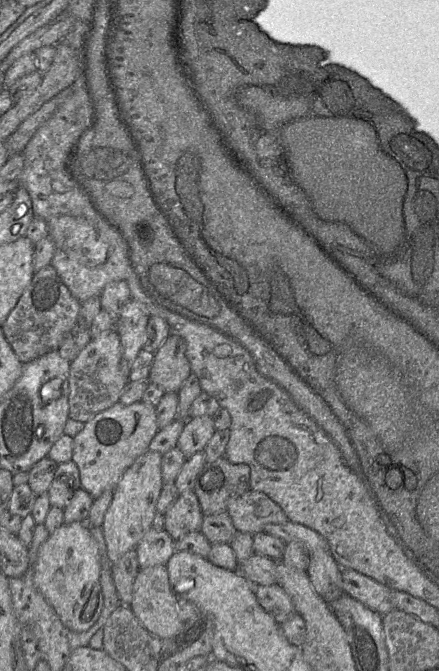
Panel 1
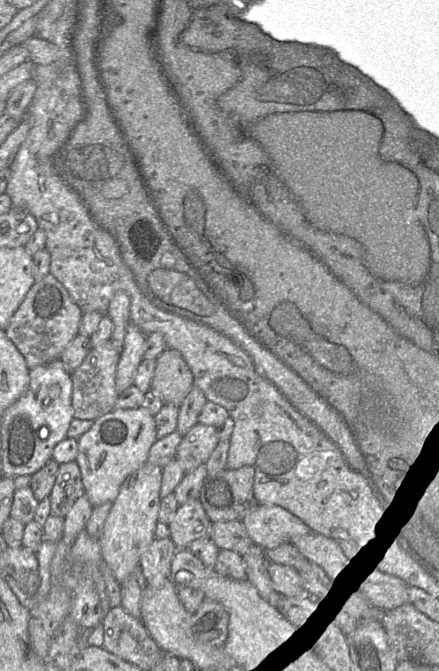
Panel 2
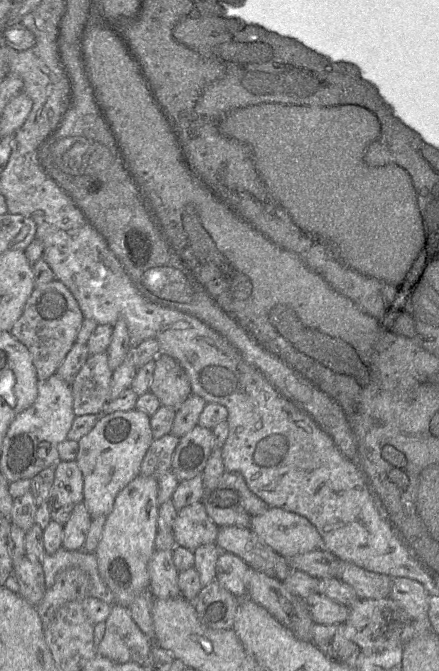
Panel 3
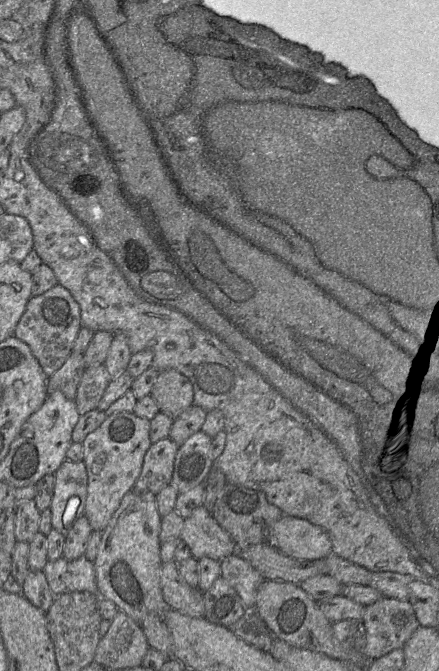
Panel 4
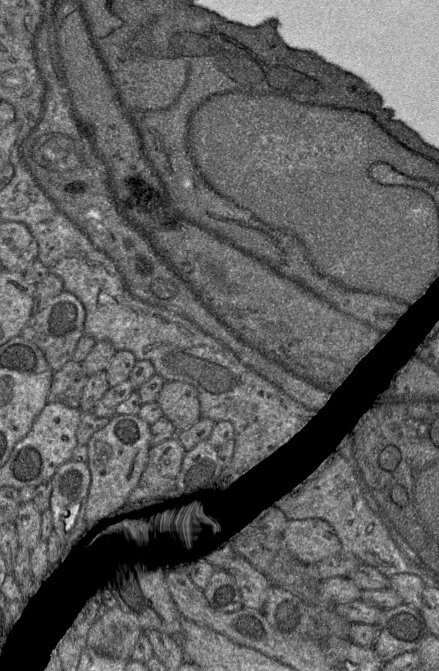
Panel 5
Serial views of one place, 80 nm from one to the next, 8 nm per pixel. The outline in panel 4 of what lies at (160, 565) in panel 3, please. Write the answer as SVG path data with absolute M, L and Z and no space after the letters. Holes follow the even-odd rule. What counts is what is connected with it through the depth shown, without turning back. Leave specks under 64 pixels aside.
M175 561L162 563L160 582L164 601L170 609L190 617L204 618L203 592L185 582Z

